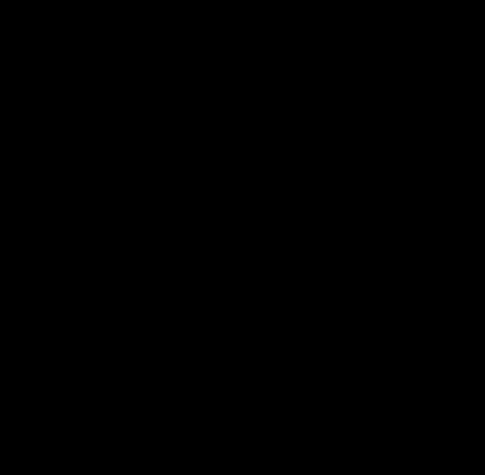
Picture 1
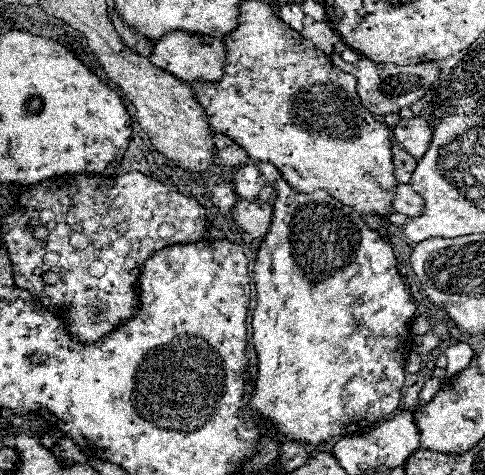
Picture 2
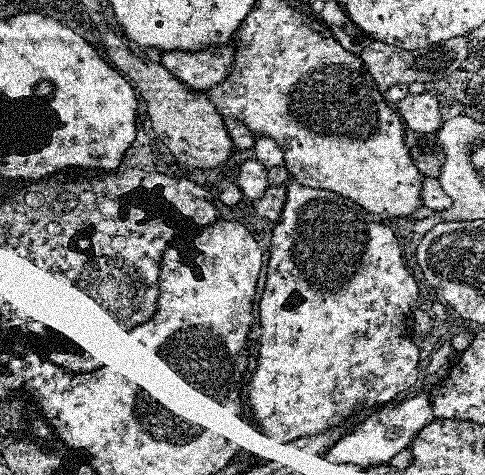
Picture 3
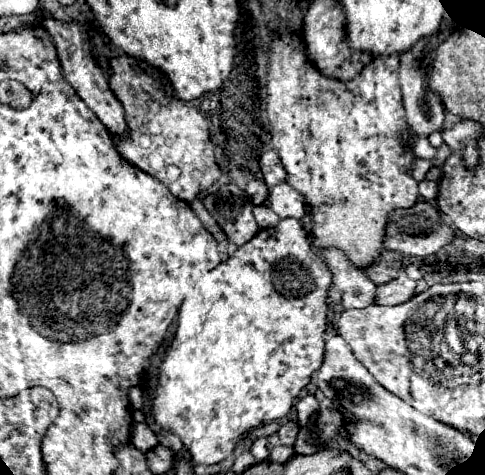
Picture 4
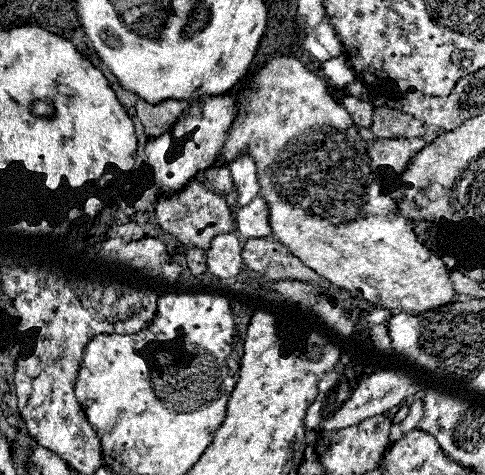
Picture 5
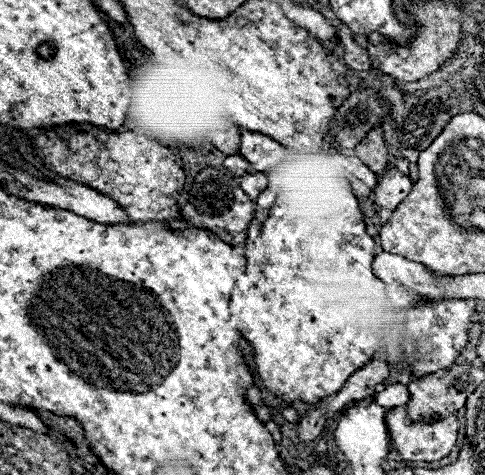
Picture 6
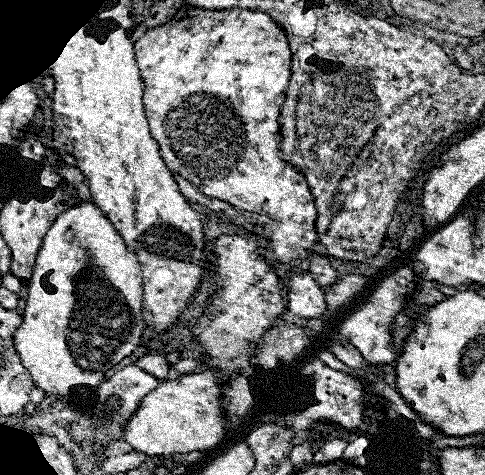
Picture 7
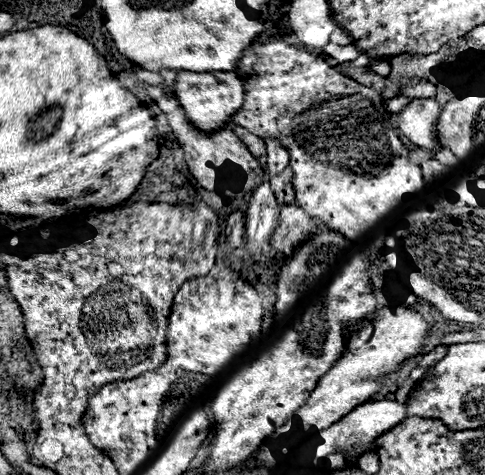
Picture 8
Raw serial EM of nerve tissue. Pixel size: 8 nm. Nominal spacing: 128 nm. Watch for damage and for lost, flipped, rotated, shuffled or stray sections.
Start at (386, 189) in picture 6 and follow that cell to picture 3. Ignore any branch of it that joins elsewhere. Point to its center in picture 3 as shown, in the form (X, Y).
(421, 113)

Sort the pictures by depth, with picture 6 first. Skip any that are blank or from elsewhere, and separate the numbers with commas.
6, 4, 2, 3, 8, 5, 7

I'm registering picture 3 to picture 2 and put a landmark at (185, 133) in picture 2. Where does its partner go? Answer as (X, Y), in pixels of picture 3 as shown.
(191, 124)

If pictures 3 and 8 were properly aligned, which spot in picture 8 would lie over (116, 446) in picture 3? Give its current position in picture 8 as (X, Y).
(135, 455)

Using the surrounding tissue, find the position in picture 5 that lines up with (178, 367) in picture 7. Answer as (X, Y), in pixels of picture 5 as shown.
(363, 312)

